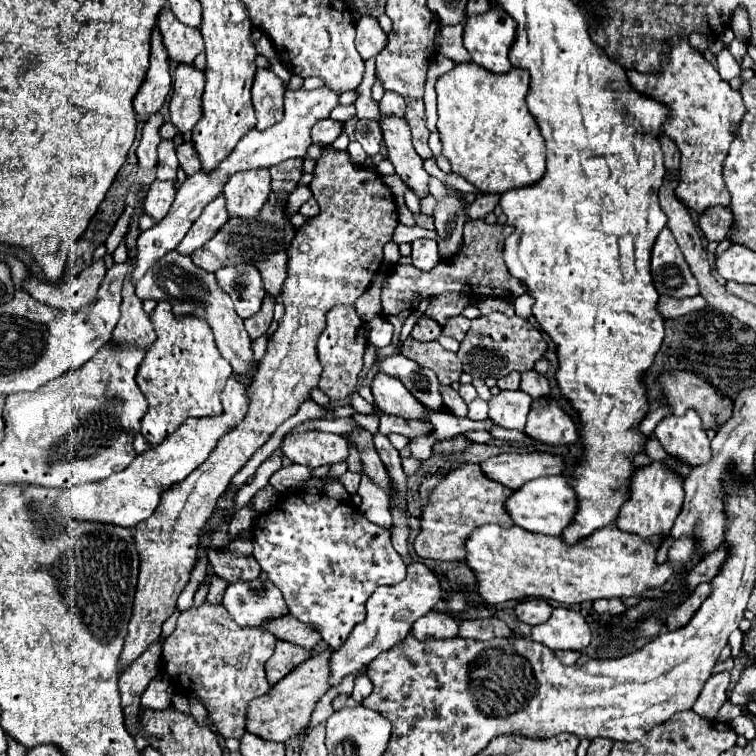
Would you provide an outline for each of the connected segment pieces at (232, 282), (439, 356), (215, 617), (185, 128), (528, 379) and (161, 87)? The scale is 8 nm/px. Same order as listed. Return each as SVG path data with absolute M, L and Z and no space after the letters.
M252 263L226 265L216 271L216 279L218 279L218 285L234 301L236 313L242 319L252 317L260 309L264 299L264 287L256 265Z
M408 337L400 349L404 357L410 357L422 367L428 367L436 373L440 385L452 385L462 375L462 365L456 357L456 353L446 351L438 341L422 343L414 337Z
M204 601L200 607L190 607L182 611L178 617L176 629L170 637L166 637L162 645L162 669L170 677L170 681L192 701L200 701L208 717L212 719L214 729L224 739L240 739L246 733L246 711L252 699L262 697L270 691L270 683L264 673L264 663L270 659L276 647L276 637L262 627L238 627L232 617L226 613L224 605Z
M178 65L174 73L174 89L170 97L170 121L178 133L188 133L202 115L200 97L204 89L204 73L192 65Z
M526 371L526 373L522 373L520 389L524 393L528 393L532 399L538 399L538 397L550 393L550 381L546 379L546 375L542 375L538 371Z
M154 27L150 43L152 43L152 55L150 55L150 69L146 73L146 79L134 97L134 111L142 121L146 121L150 115L158 113L158 109L164 105L166 95L172 89L172 77L170 77L170 57L164 49L162 35Z

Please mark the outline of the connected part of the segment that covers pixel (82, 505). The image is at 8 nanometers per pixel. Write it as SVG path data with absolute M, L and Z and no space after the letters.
M230 375L220 391L224 413L222 417L190 417L190 421L184 421L182 427L176 433L170 433L162 445L148 449L130 463L124 471L110 475L104 481L90 483L90 485L78 485L72 489L66 489L56 499L56 509L66 515L72 523L112 523L120 527L134 527L140 521L148 519L158 505L160 493L166 491L170 485L182 481L186 475L190 475L198 465L202 465L210 451L216 447L216 441L234 429L238 421L246 415L248 403L250 403L250 385L242 383L238 375Z

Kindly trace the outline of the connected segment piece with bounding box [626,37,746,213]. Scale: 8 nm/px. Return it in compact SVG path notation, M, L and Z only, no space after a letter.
M674 37L672 47L668 47L666 53L662 53L662 69L658 73L638 73L628 69L630 83L650 97L668 103L672 107L672 121L666 121L664 133L676 143L680 149L680 179L676 187L676 197L696 213L702 213L710 205L730 205L730 193L724 187L722 179L722 163L726 159L726 153L730 149L730 143L734 139L734 133L738 131L738 125L746 113L746 107L742 105L742 97L738 91L734 91L728 81L720 79L720 73L706 61L706 57L694 49L688 43L688 37Z

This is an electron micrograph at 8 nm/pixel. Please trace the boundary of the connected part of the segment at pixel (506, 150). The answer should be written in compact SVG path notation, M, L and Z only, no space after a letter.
M474 61L456 63L452 71L444 73L436 81L438 93L438 133L444 145L444 157L450 161L452 171L462 175L478 191L504 193L522 185L536 183L544 175L546 145L540 137L538 123L528 111L526 93L530 89L530 73L520 67L512 67L508 73L492 73Z

